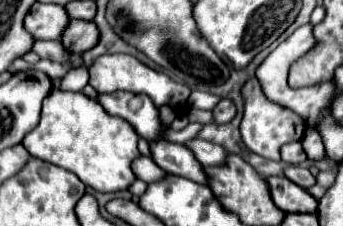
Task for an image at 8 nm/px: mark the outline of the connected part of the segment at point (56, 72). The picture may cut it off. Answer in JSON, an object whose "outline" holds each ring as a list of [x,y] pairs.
{"outline":[[[40,60],[38,64],[34,64],[34,68],[44,72],[44,74],[48,74],[52,80],[58,80],[58,78],[62,78],[68,72],[66,66],[58,64],[58,62],[50,62],[50,60]]]}

